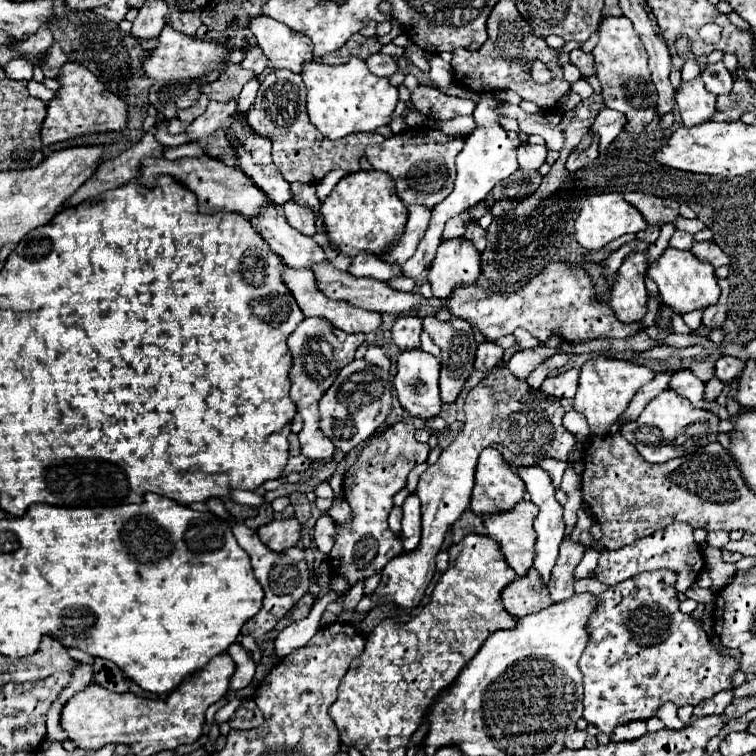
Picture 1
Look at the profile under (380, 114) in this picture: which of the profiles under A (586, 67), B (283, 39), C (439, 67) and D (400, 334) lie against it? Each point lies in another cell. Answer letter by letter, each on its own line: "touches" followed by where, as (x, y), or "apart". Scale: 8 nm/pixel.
A: apart
B: touches (305, 63)
C: apart
D: apart

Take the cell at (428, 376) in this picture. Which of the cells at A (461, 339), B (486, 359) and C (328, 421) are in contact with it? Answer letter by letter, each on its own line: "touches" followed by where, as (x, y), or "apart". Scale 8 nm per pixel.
A: touches (438, 380)
B: apart
C: touches (393, 390)

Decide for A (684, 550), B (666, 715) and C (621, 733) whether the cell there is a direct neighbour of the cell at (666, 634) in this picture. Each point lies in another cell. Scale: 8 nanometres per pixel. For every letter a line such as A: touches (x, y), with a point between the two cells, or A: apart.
A: touches (651, 570)
B: touches (663, 703)
C: touches (626, 723)

